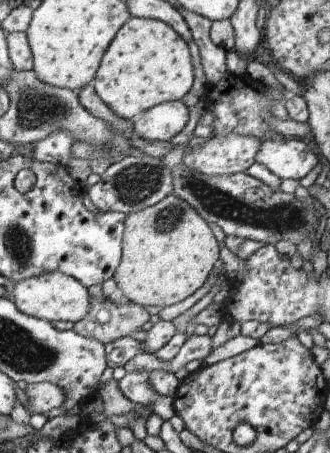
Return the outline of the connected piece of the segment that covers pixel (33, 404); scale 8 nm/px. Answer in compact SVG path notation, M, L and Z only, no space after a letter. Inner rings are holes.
M51 382L29 383L24 390L29 399L27 412L32 415L44 414L65 403L65 391Z

